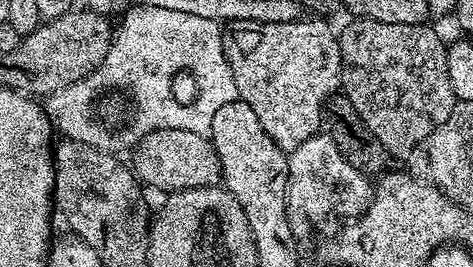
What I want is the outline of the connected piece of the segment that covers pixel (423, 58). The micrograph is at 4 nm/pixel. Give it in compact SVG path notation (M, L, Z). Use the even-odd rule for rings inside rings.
M352 18L351 24L344 31L338 32L341 49L341 73L339 81L342 94L353 101L353 109L365 121L365 125L385 145L388 156L410 156L411 150L433 129L445 125L453 113L457 102L455 90L449 81L447 64L448 44L427 23L405 25L404 23L386 23L372 19Z

